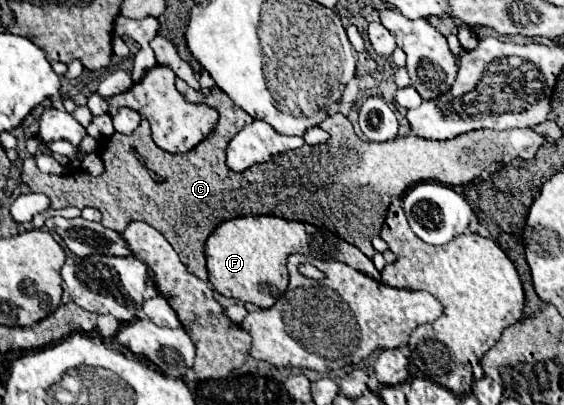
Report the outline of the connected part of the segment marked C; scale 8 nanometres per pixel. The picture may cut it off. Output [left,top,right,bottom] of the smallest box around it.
[22,78,546,280]

